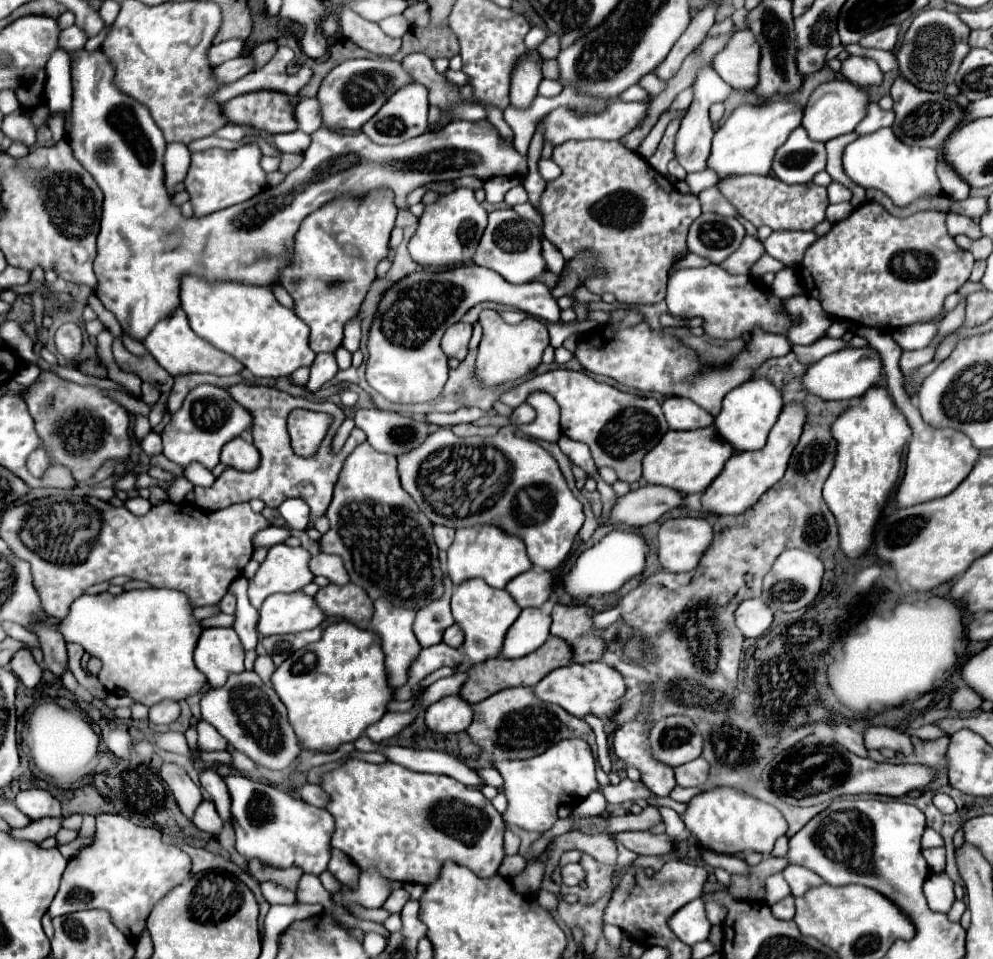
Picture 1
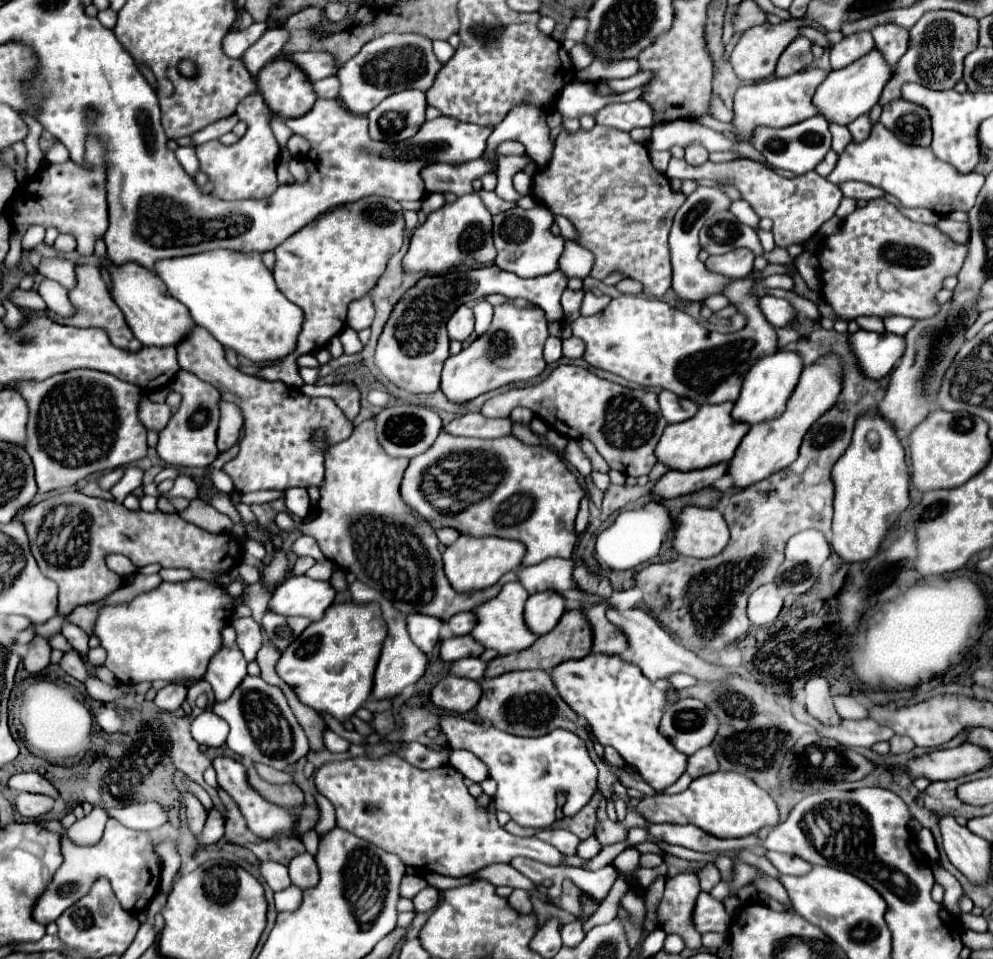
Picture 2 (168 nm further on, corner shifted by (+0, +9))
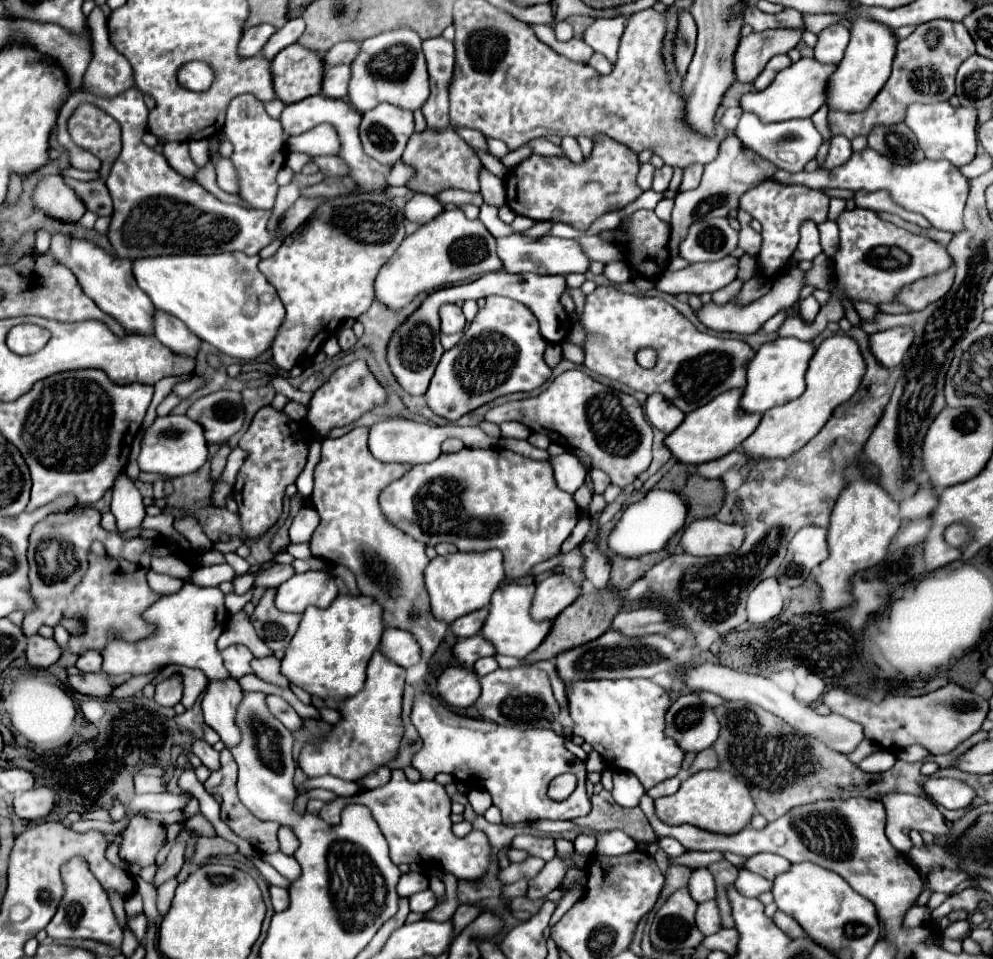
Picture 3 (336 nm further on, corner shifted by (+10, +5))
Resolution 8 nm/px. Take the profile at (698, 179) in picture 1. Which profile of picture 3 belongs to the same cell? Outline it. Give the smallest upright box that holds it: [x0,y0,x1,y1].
[772,147,970,231]

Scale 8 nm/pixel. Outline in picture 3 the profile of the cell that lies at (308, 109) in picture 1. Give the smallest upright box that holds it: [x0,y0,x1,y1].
[322,65,350,99]

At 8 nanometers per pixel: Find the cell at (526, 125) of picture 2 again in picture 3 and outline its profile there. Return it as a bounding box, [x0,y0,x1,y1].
[480,169,506,207]

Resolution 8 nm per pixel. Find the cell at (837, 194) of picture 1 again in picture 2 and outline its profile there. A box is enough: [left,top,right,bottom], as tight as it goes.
[840,181,884,201]

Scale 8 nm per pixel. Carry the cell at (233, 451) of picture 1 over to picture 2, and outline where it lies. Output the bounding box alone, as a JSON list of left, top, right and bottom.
[218,401,244,451]

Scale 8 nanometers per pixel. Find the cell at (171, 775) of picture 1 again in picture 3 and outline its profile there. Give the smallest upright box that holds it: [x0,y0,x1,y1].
[154,843,186,887]

